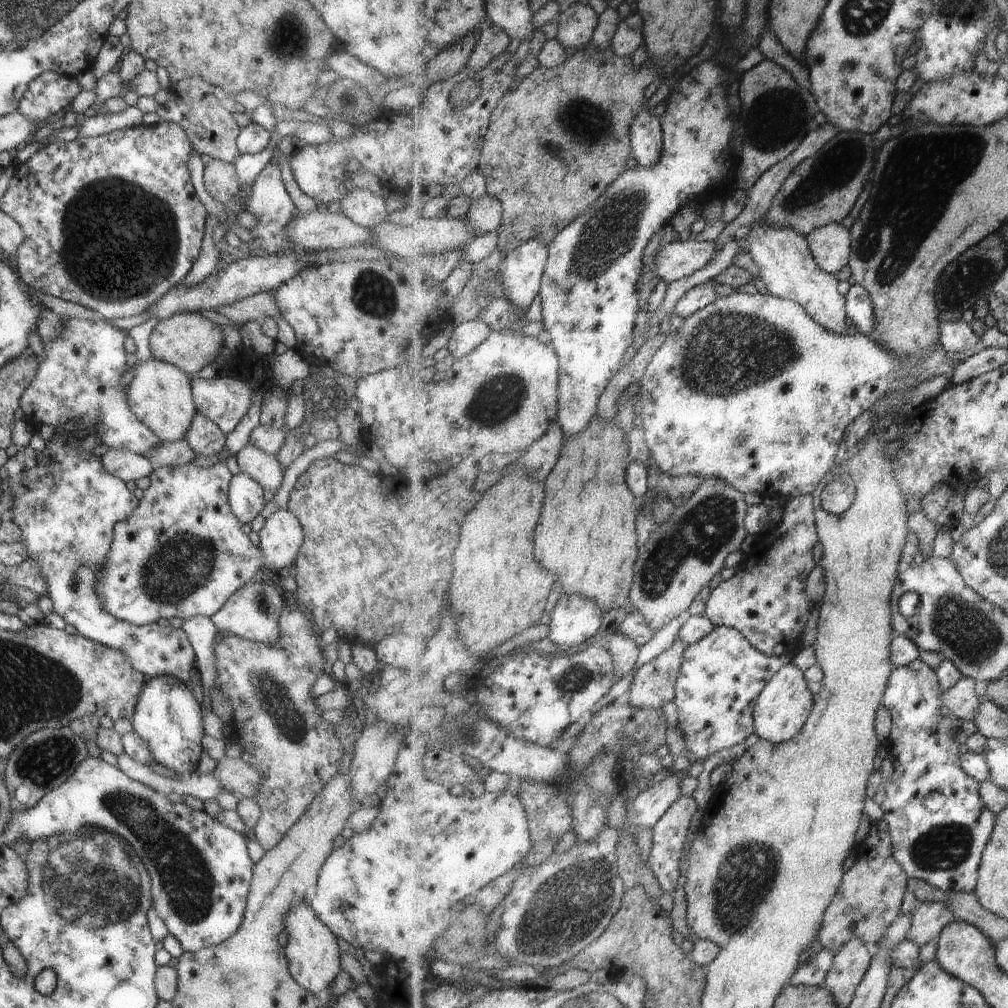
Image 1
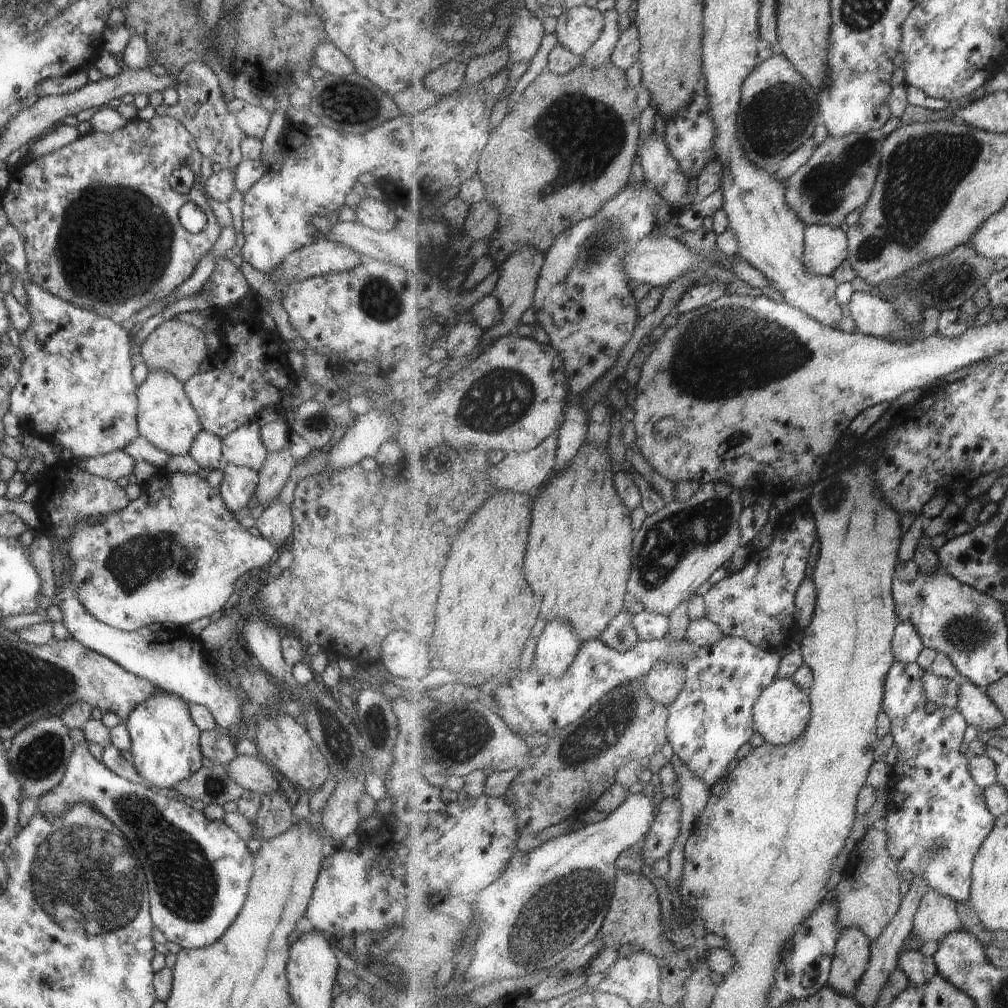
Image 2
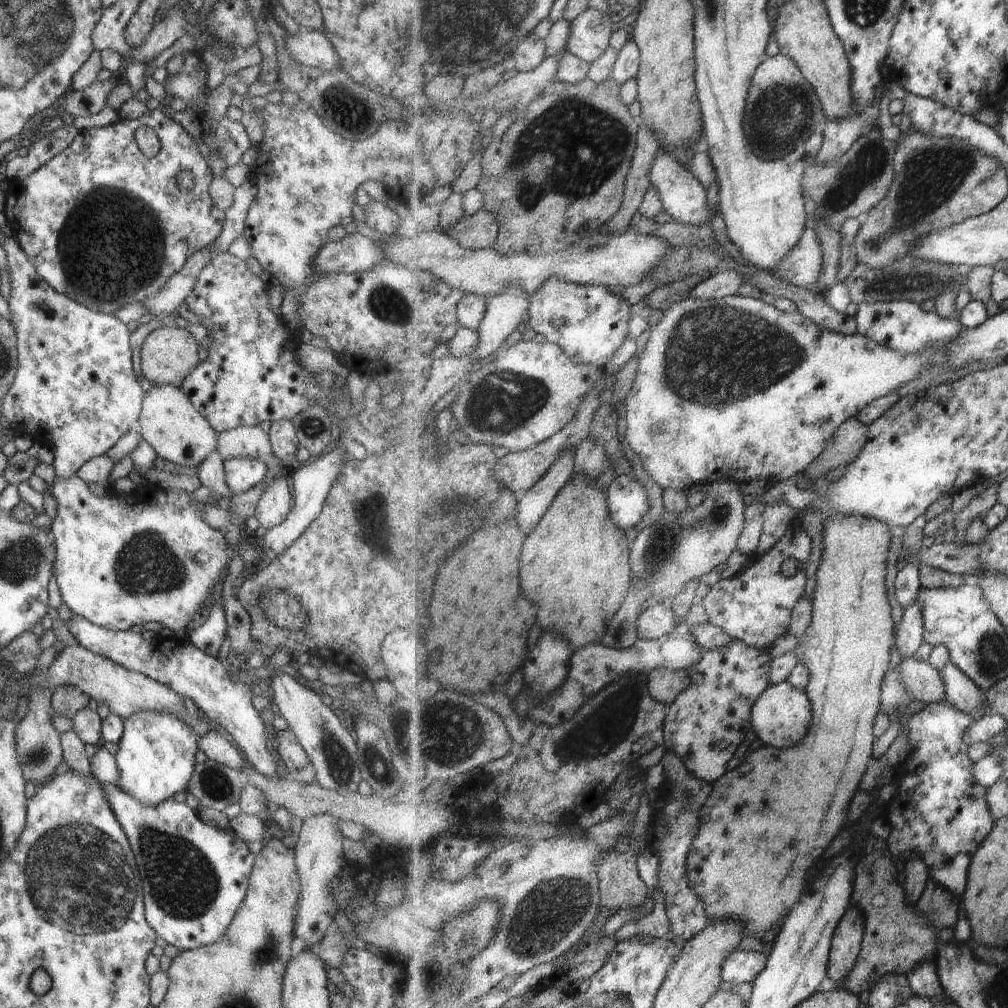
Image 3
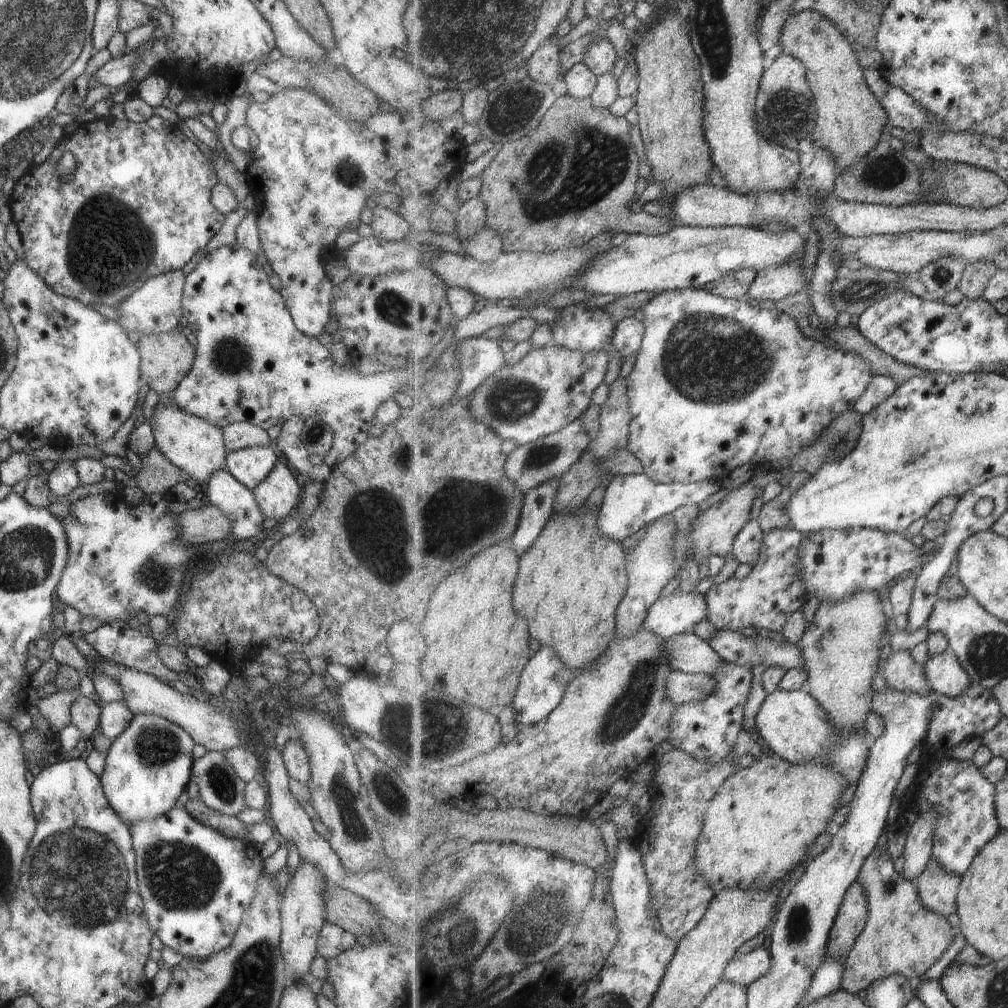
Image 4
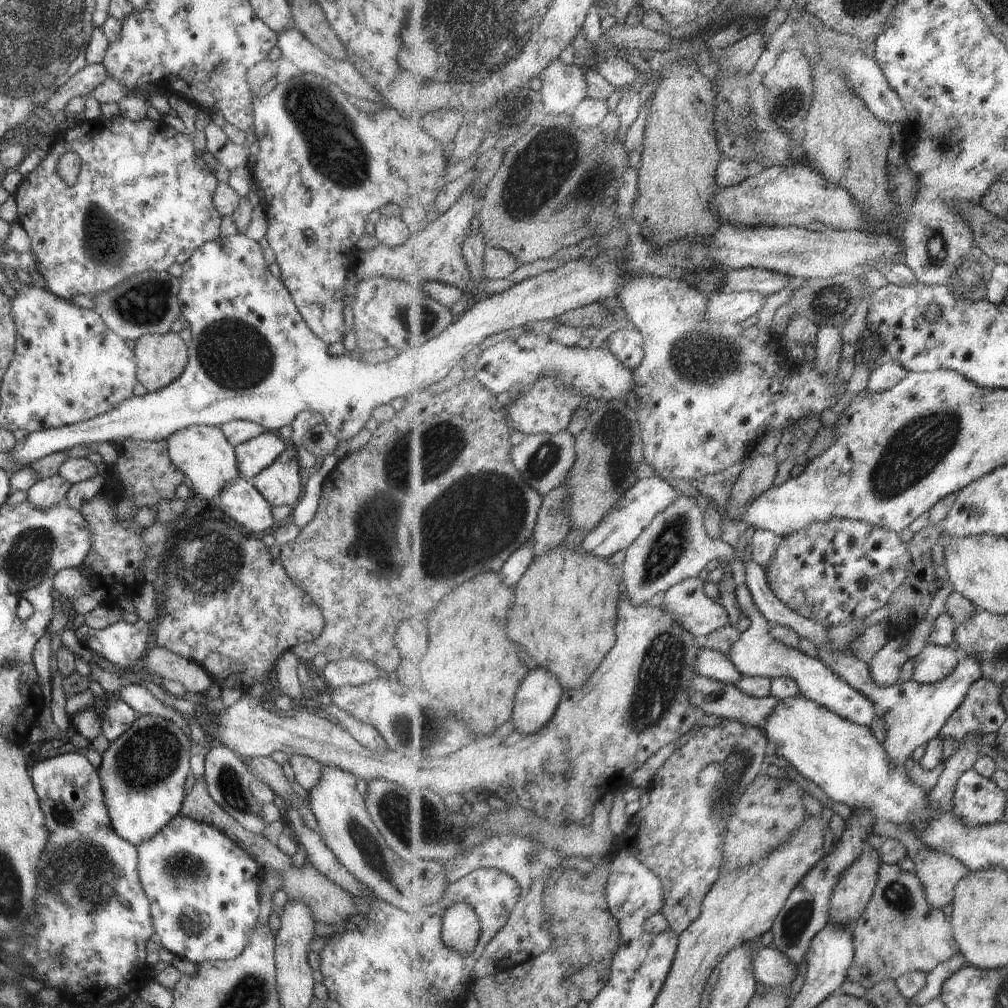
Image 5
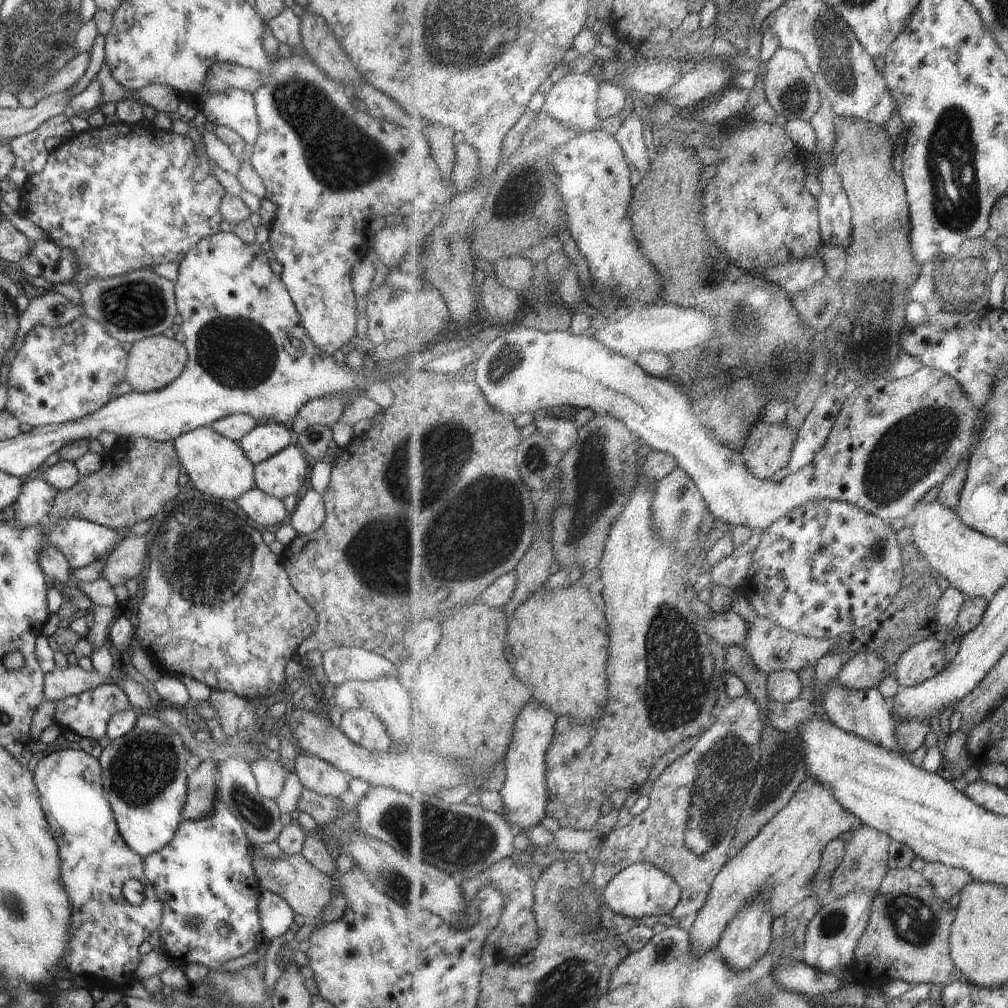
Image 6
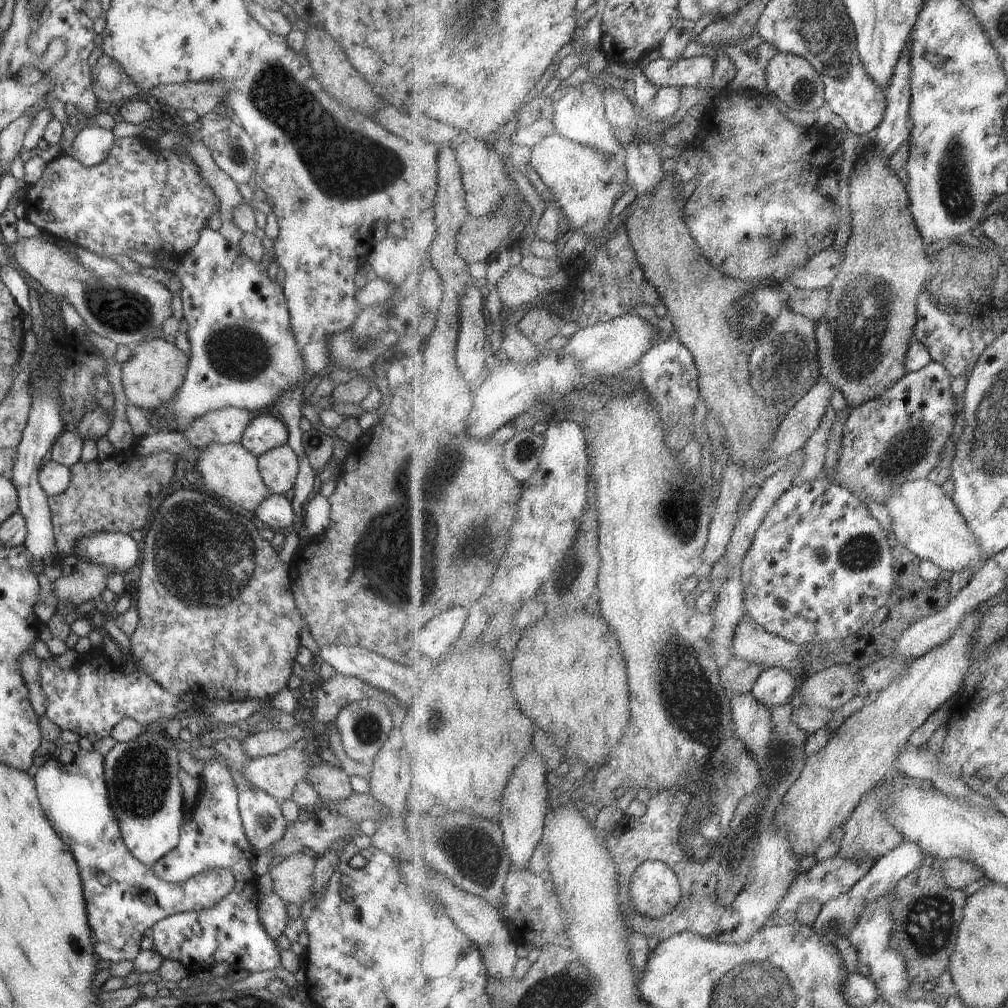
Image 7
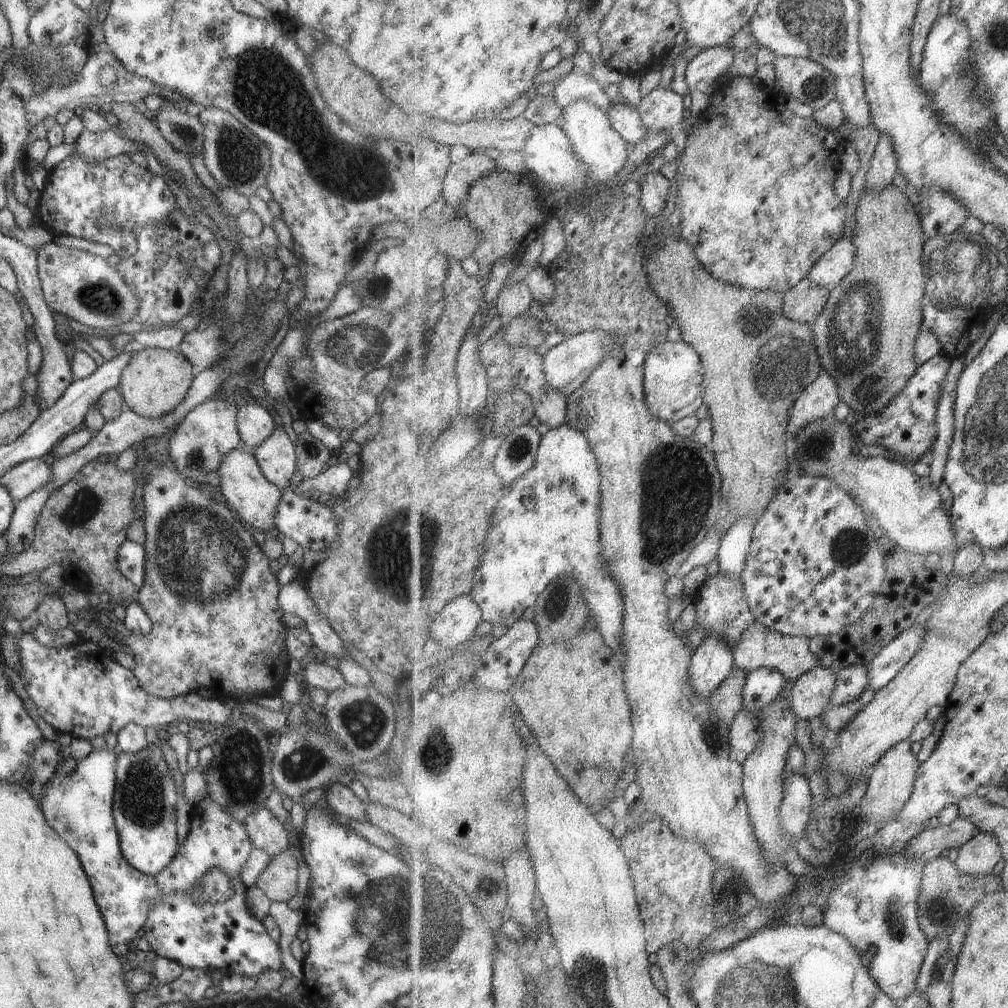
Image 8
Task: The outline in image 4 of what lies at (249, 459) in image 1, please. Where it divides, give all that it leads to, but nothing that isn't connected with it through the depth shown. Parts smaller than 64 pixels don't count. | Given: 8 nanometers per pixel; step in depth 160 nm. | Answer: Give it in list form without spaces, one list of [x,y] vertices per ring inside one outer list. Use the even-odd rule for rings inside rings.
[[[243,421],[226,424],[221,429],[227,452],[257,445],[267,447],[271,440],[266,430]]]

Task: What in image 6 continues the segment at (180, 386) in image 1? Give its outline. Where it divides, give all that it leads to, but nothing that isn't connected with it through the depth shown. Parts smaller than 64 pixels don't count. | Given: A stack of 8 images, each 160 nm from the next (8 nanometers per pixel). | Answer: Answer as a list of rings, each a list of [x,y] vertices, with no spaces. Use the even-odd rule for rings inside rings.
[[[209,425],[185,432],[173,442],[182,472],[199,492],[219,500],[236,501],[243,492],[254,488],[254,465],[249,463],[237,443],[219,436]]]

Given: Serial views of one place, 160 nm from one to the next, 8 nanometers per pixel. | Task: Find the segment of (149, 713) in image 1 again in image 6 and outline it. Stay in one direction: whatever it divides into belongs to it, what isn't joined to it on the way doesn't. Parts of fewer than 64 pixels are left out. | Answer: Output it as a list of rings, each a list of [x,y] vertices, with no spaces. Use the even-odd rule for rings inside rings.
[[[139,713],[133,728],[124,736],[111,740],[97,759],[103,792],[111,806],[117,831],[127,847],[141,858],[169,844],[182,820],[180,816],[186,800],[187,759],[187,752],[178,733],[163,723],[156,714],[147,715],[147,713],[145,715]]]

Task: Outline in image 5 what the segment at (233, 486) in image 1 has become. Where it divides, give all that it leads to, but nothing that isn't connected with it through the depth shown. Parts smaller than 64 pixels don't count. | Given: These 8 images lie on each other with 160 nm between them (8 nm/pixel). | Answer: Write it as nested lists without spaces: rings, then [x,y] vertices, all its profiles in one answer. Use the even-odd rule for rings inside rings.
[[[263,431],[259,436],[234,447],[238,473],[244,479],[251,480],[284,450],[285,444],[278,436]]]

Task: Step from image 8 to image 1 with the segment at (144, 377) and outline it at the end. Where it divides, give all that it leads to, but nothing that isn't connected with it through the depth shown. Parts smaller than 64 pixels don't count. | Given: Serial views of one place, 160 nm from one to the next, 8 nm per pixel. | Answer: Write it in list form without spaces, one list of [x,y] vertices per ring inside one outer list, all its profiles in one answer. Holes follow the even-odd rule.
[[[197,312],[177,313],[169,318],[156,322],[149,335],[148,345],[153,358],[171,363],[188,375],[195,375],[203,366],[215,360],[219,349],[225,345],[225,340],[223,339],[223,333],[221,333],[221,326],[217,325],[216,322],[210,321]]]

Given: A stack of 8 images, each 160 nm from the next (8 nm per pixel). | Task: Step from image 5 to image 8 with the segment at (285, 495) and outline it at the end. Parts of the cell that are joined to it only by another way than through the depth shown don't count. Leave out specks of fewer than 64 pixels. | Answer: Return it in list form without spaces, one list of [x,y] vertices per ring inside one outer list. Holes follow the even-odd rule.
[[[277,423],[273,432],[250,449],[262,476],[270,484],[283,490],[295,470],[294,442],[287,436],[288,428]]]

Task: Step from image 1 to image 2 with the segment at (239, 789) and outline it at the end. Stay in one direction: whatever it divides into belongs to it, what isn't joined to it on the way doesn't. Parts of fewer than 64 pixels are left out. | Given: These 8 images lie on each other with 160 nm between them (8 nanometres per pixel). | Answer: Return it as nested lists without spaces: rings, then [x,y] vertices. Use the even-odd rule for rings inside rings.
[[[236,755],[225,768],[243,791],[267,795],[280,789],[273,772],[255,755]]]

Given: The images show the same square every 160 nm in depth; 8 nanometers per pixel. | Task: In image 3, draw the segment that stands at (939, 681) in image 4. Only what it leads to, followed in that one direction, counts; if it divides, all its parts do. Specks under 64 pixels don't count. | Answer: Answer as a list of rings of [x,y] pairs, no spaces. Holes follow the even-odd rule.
[[[949,662],[940,671],[947,686],[948,702],[951,702],[960,712],[969,714],[975,720],[983,720],[992,713],[985,700],[985,692],[977,687],[961,670]]]

